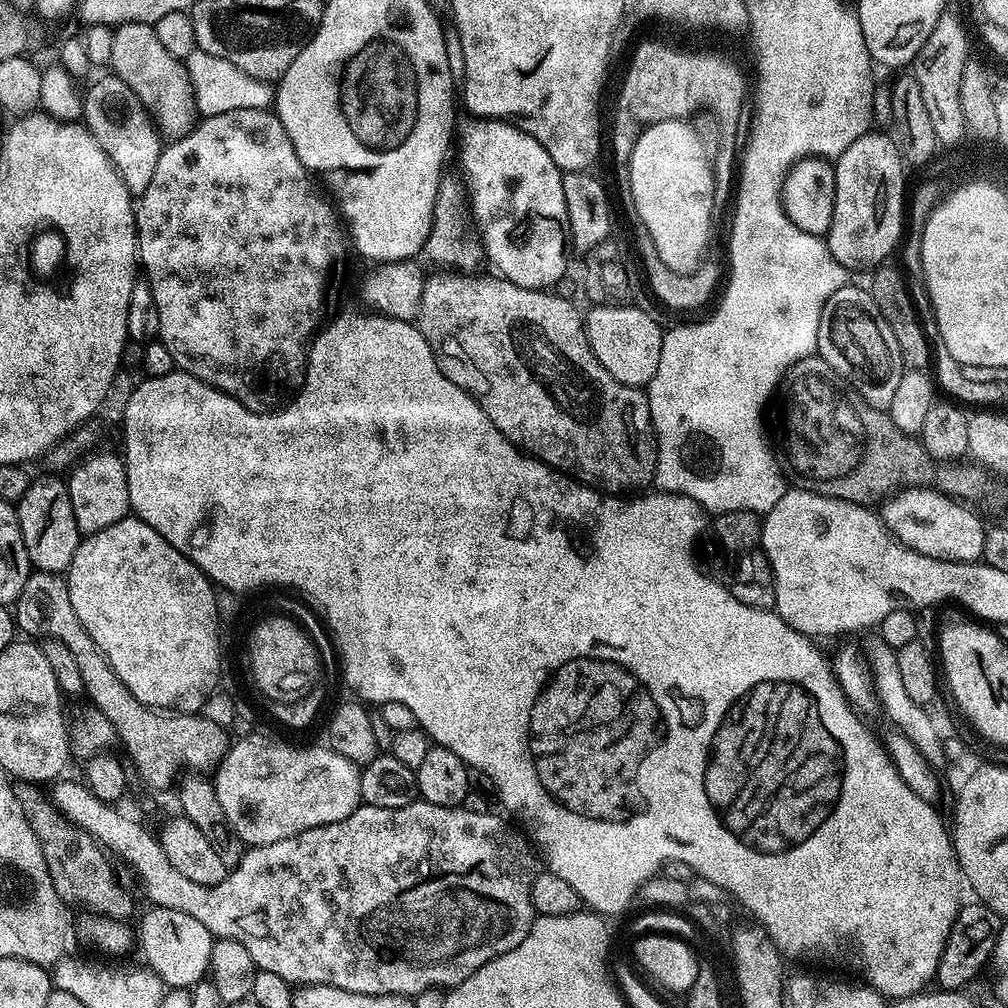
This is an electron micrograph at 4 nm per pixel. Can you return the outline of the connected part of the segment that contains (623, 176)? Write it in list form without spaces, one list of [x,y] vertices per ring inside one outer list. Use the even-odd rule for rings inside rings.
[[[640,44],[632,52],[632,61],[628,64],[628,73],[624,76],[624,85],[620,88],[620,93],[616,96],[616,113],[612,116],[612,156],[616,159],[616,188],[620,191],[620,196],[624,199],[624,212],[629,216],[629,220],[632,222],[638,221],[638,210],[634,206],[634,198],[632,197],[632,192],[630,191],[630,174],[628,173],[628,159],[632,157],[632,151],[636,145],[636,140],[639,138],[641,132],[650,124],[657,124],[658,122],[666,122],[667,120],[683,120],[687,121],[695,108],[713,107],[713,111],[716,112],[717,119],[723,117],[720,120],[720,135],[722,136],[722,141],[716,143],[720,147],[720,153],[716,157],[716,168],[718,169],[718,183],[719,189],[724,193],[727,193],[729,189],[733,187],[734,184],[734,161],[738,156],[738,144],[736,148],[736,131],[740,128],[740,115],[743,114],[744,108],[744,76],[731,64],[728,60],[723,60],[720,56],[707,56],[704,52],[679,52],[676,48],[671,48],[668,44]]]

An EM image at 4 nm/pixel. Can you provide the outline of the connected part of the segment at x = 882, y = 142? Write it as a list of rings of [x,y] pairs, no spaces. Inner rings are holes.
[[[870,130],[862,138],[850,142],[842,155],[835,157],[836,193],[834,194],[834,218],[826,233],[830,254],[846,270],[852,268],[875,269],[883,265],[892,251],[897,251],[906,228],[906,192],[904,196],[905,157],[891,135],[883,136],[880,130]]]

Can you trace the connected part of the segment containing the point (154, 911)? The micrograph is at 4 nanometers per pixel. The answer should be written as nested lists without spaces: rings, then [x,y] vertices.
[[[155,906],[149,909],[140,920],[140,932],[138,928],[138,948],[144,951],[144,956],[148,959],[147,967],[169,989],[191,989],[209,975],[214,943],[212,932],[206,930],[198,918],[190,918],[190,914],[183,913],[182,910]]]

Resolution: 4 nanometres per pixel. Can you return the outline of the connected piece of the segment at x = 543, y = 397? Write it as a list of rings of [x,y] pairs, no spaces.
[[[440,270],[437,276],[429,275],[424,282],[424,289],[420,295],[420,305],[418,306],[418,314],[414,321],[420,333],[426,338],[426,342],[430,346],[430,350],[434,354],[434,358],[438,362],[438,366],[442,370],[442,374],[446,374],[446,378],[450,378],[450,382],[454,382],[454,386],[458,386],[462,391],[469,392],[471,396],[478,402],[478,406],[482,406],[482,410],[486,414],[486,418],[490,418],[490,422],[494,422],[494,426],[498,429],[504,437],[511,444],[515,444],[522,452],[527,452],[530,456],[535,456],[537,460],[543,464],[549,464],[550,467],[555,468],[558,472],[563,472],[565,476],[570,476],[574,480],[579,480],[581,484],[586,484],[590,488],[595,488],[596,491],[605,494],[632,494],[637,490],[644,490],[653,483],[656,474],[656,433],[652,431],[652,419],[650,418],[650,406],[648,405],[648,397],[641,389],[631,388],[622,382],[618,382],[618,378],[614,378],[610,374],[610,370],[606,370],[606,366],[602,366],[602,362],[598,362],[598,358],[594,358],[594,350],[588,341],[588,330],[586,327],[585,317],[580,316],[580,312],[567,300],[564,296],[551,296],[553,293],[548,290],[537,290],[534,288],[523,288],[514,282],[505,280],[499,274],[491,274],[492,276],[472,276],[476,274],[469,274],[464,270]]]

